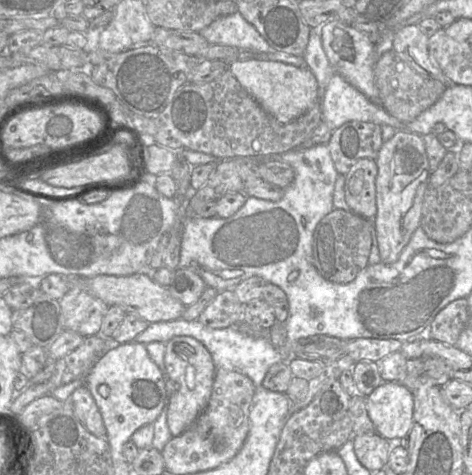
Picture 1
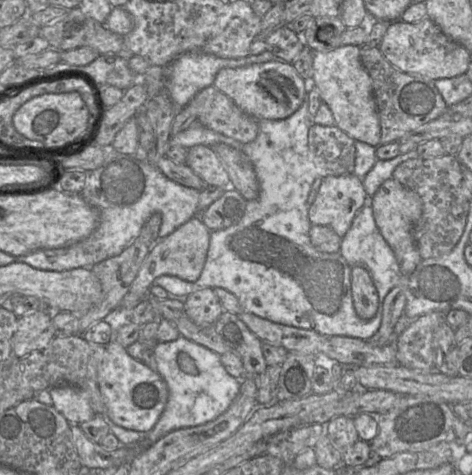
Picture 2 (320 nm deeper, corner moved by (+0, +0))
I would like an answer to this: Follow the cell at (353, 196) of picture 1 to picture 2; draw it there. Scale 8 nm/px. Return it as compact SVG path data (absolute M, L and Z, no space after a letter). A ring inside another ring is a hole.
M354 174L324 178L308 209L311 225L330 227L343 239L367 197L362 179Z

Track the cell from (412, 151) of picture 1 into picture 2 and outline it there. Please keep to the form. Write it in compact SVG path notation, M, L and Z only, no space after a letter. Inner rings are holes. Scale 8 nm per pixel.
M363 266L352 267L351 294L358 317L372 319L378 309L378 293L369 271Z

